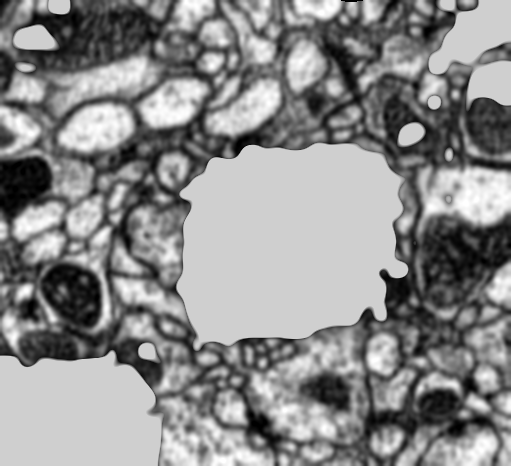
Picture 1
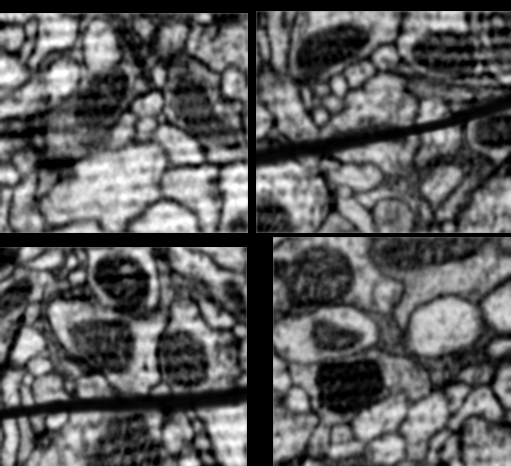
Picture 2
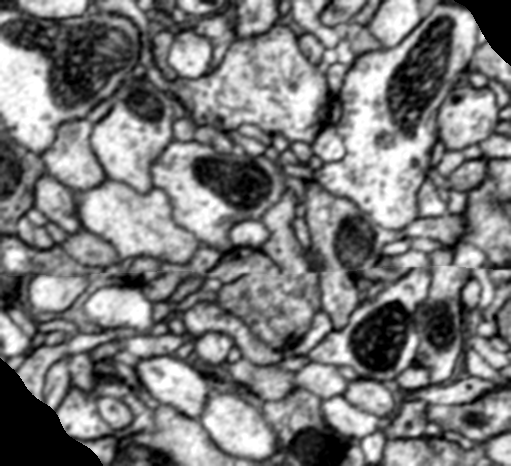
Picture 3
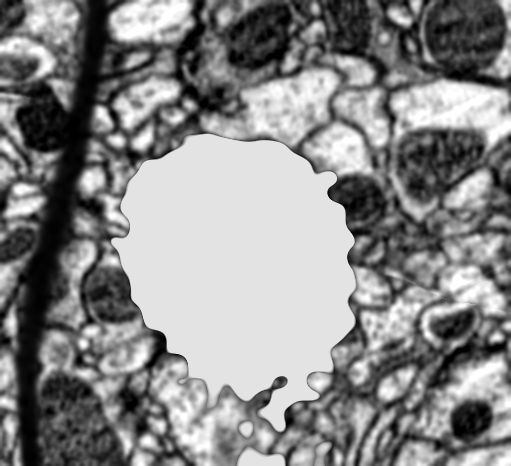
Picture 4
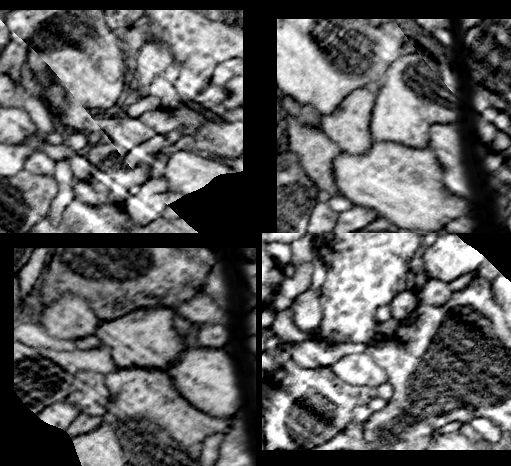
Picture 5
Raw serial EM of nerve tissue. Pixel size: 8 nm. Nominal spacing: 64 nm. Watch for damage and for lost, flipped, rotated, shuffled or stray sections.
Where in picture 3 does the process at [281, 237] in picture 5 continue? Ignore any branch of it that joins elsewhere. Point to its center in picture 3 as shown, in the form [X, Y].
[313, 49]

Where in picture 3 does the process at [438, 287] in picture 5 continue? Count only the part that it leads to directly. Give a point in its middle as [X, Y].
[496, 145]

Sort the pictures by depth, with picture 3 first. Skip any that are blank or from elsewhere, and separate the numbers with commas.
3, 1, 2, 4, 5

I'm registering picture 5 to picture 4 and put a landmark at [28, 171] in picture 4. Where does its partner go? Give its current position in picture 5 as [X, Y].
[60, 196]

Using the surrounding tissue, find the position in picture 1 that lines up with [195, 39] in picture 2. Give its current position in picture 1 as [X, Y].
[395, 51]

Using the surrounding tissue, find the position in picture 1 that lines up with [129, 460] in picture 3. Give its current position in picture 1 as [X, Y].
[128, 24]

